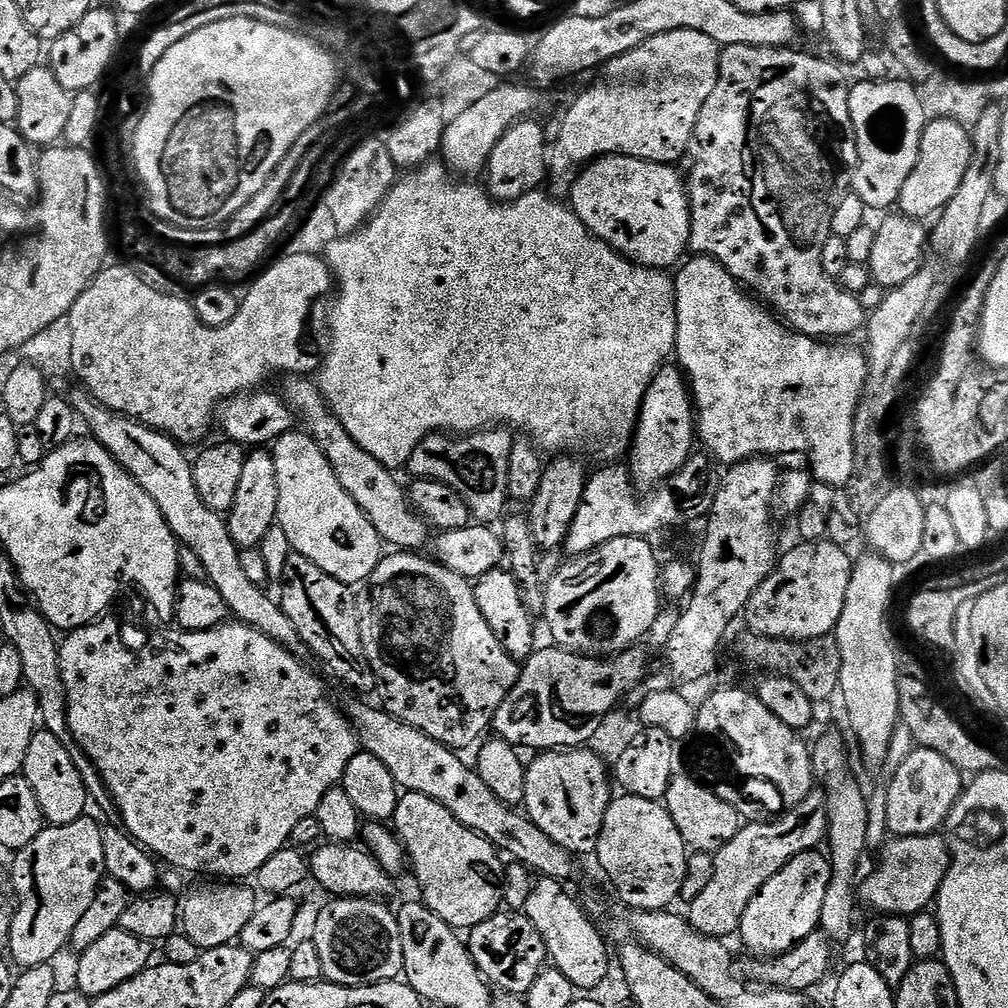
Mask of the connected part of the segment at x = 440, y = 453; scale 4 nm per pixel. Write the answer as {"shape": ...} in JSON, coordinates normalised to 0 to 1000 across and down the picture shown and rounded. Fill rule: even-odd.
{"shape":[[[492,423],[487,427],[460,431],[455,435],[445,435],[440,431],[422,433],[409,448],[403,461],[404,467],[409,467],[408,471],[418,476],[432,476],[434,480],[449,484],[459,494],[463,507],[472,511],[473,517],[495,517],[495,507],[506,496],[504,471],[506,450],[510,447],[507,431],[507,428]]]}

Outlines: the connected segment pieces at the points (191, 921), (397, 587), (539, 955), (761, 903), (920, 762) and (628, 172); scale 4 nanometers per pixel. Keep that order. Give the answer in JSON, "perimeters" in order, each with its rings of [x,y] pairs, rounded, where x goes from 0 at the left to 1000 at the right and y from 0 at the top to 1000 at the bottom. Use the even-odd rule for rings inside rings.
{"perimeters":[[[[203,873],[189,881],[181,901],[181,921],[185,929],[201,943],[231,936],[237,932],[244,916],[248,915],[258,898],[251,880],[236,875]]],[[[393,546],[388,549],[390,552],[382,551],[377,560],[371,565],[369,572],[363,576],[365,583],[365,596],[362,594],[357,608],[357,624],[359,625],[359,637],[361,646],[365,649],[365,657],[369,660],[369,665],[373,669],[373,674],[385,686],[385,695],[379,698],[382,706],[388,710],[394,710],[399,716],[403,716],[419,724],[425,730],[435,736],[443,738],[449,744],[464,742],[480,725],[488,722],[488,714],[492,711],[494,700],[502,691],[507,690],[508,682],[516,674],[517,660],[498,641],[498,637],[490,629],[490,625],[484,619],[484,614],[480,612],[480,605],[477,596],[473,595],[469,580],[460,571],[450,569],[450,565],[438,563],[432,555],[424,551],[412,552],[409,546]]],[[[497,903],[482,915],[470,919],[462,929],[464,944],[477,968],[492,978],[507,978],[512,982],[523,982],[545,955],[544,937],[534,919],[522,907],[512,903]]],[[[813,843],[796,845],[787,850],[785,855],[740,899],[740,907],[736,907],[736,915],[732,926],[742,940],[750,944],[766,944],[773,946],[789,940],[796,931],[813,921],[815,911],[815,895],[819,891],[819,883],[823,879],[825,856],[820,848]]],[[[912,740],[894,756],[881,778],[881,791],[877,794],[877,817],[886,830],[924,829],[939,818],[952,787],[958,781],[957,771],[931,744]]],[[[619,161],[596,183],[587,183],[586,173],[578,170],[581,172],[567,188],[565,205],[594,238],[604,242],[620,258],[644,268],[663,268],[659,266],[674,263],[680,257],[679,249],[684,249],[687,204],[678,186],[650,187],[643,183],[639,187],[639,167],[635,161]]]]}

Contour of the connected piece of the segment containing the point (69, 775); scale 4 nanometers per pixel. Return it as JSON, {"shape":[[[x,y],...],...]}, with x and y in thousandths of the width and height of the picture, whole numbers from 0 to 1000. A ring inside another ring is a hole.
{"shape":[[[37,724],[32,727],[30,744],[26,744],[26,756],[24,757],[22,768],[34,780],[34,786],[40,796],[40,803],[49,818],[68,817],[78,813],[80,810],[88,805],[89,795],[87,785],[83,779],[83,770],[79,767],[79,759],[76,758],[75,751],[71,749],[71,745],[53,726]]]}

